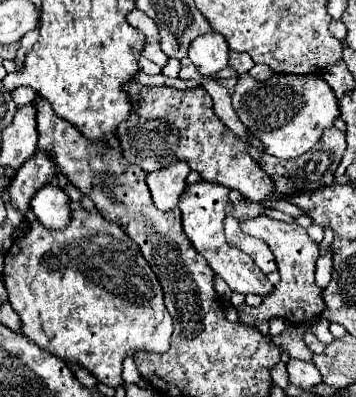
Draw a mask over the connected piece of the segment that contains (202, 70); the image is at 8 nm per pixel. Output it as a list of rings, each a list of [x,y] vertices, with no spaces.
[[[208,31],[204,35],[198,35],[190,47],[188,57],[196,65],[200,75],[216,75],[220,69],[228,65],[228,45],[224,37],[216,31]]]

